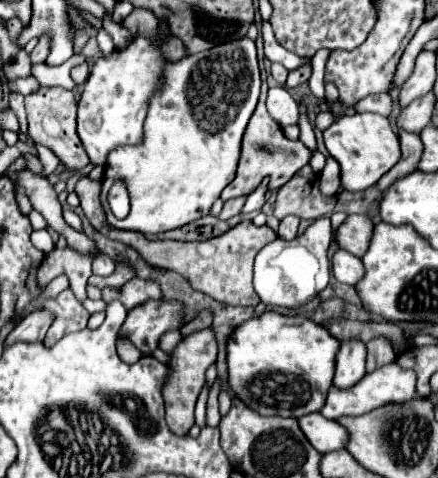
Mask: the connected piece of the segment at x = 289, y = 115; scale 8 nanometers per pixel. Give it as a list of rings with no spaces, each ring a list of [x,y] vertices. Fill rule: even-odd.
[[[272,87],[268,91],[268,99],[266,99],[266,107],[268,113],[272,115],[272,119],[280,125],[298,125],[300,119],[300,111],[298,111],[298,103],[292,99],[292,95],[282,87]]]

